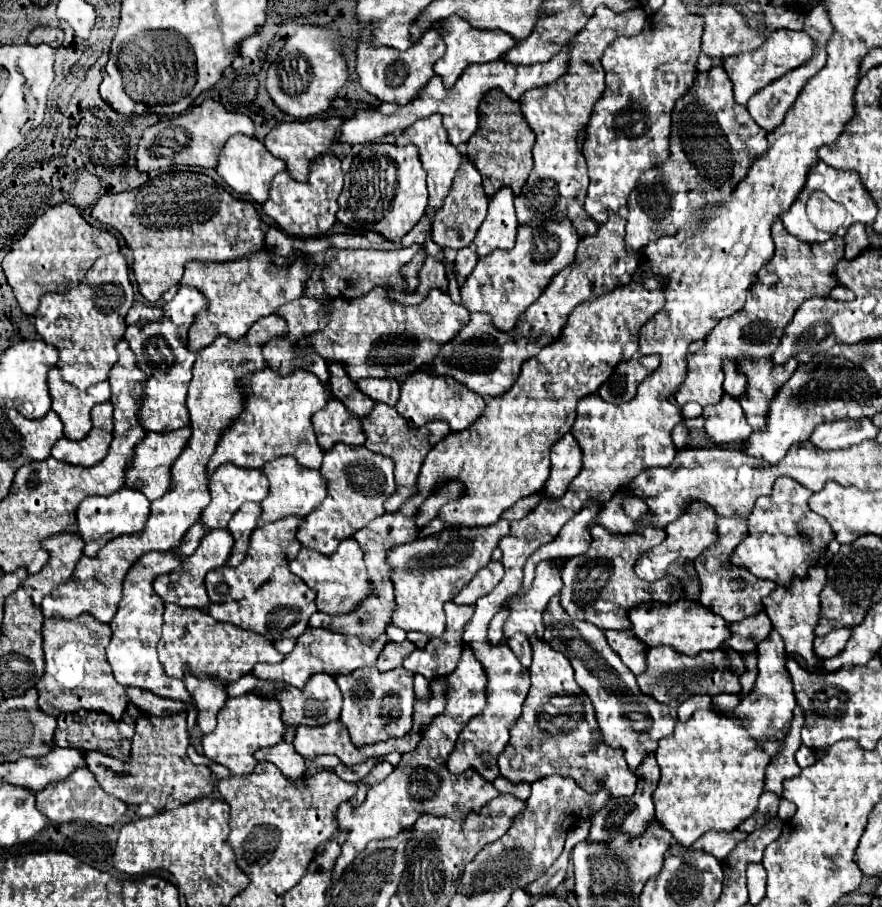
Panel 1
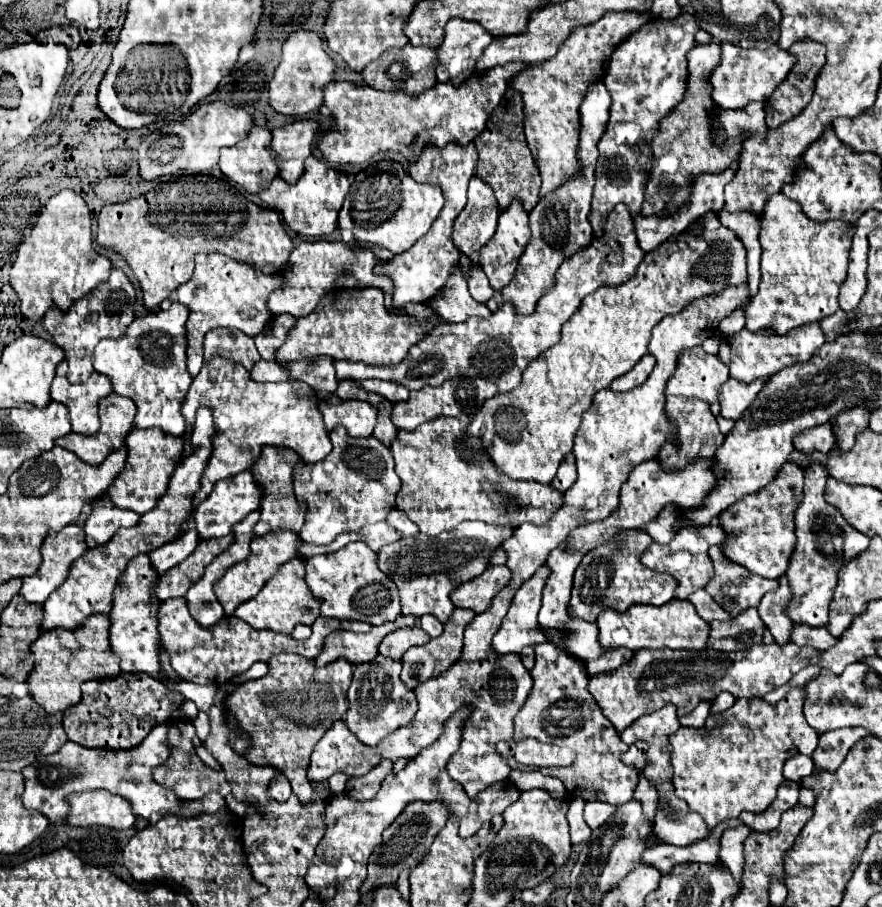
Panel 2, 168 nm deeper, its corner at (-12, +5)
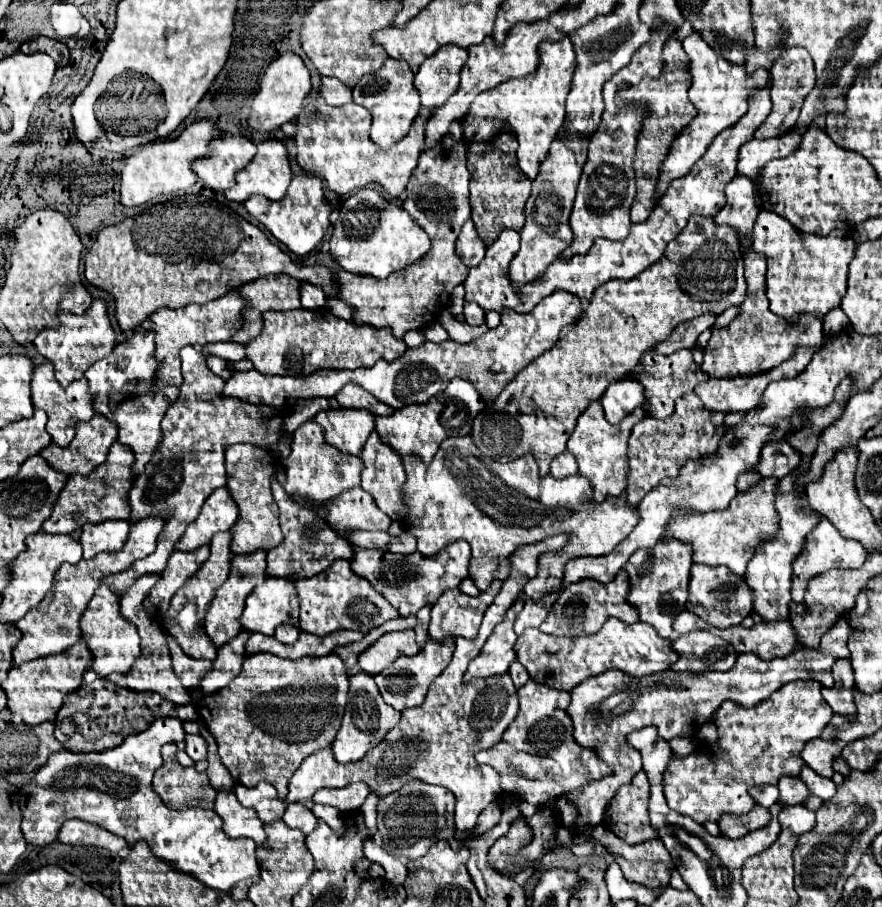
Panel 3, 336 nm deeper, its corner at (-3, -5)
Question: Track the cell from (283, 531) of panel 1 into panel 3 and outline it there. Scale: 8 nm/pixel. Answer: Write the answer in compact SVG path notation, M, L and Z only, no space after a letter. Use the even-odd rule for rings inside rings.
M255 551L255 555L235 555L235 559L231 559L229 579L217 589L217 593L209 605L209 611L205 615L205 633L215 643L215 647L225 645L229 639L233 639L243 629L243 625L239 623L239 617L243 613L247 595L253 591L253 587L257 583L261 583L265 579L265 571L263 571L263 567L267 567L265 557L267 557L265 551Z

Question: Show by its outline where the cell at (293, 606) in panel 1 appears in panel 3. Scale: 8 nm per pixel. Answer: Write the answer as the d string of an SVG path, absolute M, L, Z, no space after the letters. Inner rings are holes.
M265 579L245 601L241 615L243 629L273 635L277 625L299 625L299 597L291 579Z

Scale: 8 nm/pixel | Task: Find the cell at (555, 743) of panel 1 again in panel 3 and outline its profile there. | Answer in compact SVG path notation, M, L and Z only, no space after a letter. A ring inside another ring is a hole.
M533 679L527 681L519 691L519 713L513 719L513 723L507 727L503 733L503 743L507 743L513 751L525 751L525 753L535 753L541 757L551 757L555 759L563 775L553 781L553 787L549 785L535 785L533 793L525 793L523 797L533 803L533 805L543 805L549 799L555 799L563 795L565 791L579 789L595 779L603 779L605 775L612 775L613 770L593 751L585 751L585 747L579 747L571 735L571 719L565 713L567 703L571 701L567 691L555 691L551 687L543 687L541 683L535 683Z

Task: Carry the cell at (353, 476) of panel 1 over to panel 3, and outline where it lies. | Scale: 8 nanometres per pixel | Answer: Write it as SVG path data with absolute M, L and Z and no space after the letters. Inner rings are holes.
M307 421L293 433L291 455L279 465L277 475L279 475L279 483L283 483L285 491L297 503L305 505L303 501L309 499L321 505L323 501L337 497L345 489L359 485L359 475L363 467L361 463L363 461L355 455L343 455L341 451L335 451L335 447L327 447L327 443L323 443L323 429L317 423Z

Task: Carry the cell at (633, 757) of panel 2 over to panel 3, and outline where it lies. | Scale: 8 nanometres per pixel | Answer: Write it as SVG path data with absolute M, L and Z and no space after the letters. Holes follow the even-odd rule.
M841 619L835 623L835 627L831 627L831 631L827 631L827 635L823 635L821 645L817 649L797 647L791 655L781 659L771 659L771 663L763 663L763 659L755 659L755 655L739 655L735 667L731 667L725 673L707 671L703 675L691 675L691 673L663 671L663 673L645 675L631 683L631 677L623 675L621 671L605 671L603 675L585 679L579 687L575 687L575 691L571 691L571 703L567 707L567 715L573 721L573 737L581 747L593 749L607 765L615 765L615 767L611 777L589 783L581 789L575 789L555 799L563 825L573 835L583 835L587 827L601 825L603 821L601 813L605 813L607 803L611 801L617 787L621 787L623 783L631 783L631 777L641 769L639 751L627 743L627 735L631 731L653 725L657 729L657 735L665 741L671 741L673 737L695 739L693 731L709 723L711 715L717 711L717 707L723 701L731 697L733 691L739 691L739 705L753 707L755 703L761 703L763 699L767 699L767 695L771 695L773 691L777 691L779 687L791 681L819 679L825 687L833 687L831 667L837 659L849 657L847 651L849 631L851 627L847 619ZM575 801L579 807L575 807ZM575 811L581 811L583 815L587 811L587 817L577 817Z

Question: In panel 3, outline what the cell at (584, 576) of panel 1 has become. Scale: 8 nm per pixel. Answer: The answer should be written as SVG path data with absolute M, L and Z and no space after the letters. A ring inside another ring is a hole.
M617 577L615 579L615 587L609 585L609 589L605 589L603 583L595 583L593 579L585 579L583 583L571 585L567 591L563 591L555 603L555 607L551 607L547 619L541 623L541 631L547 635L565 635L565 637L579 637L579 635L593 635L597 633L603 623L609 617L615 617L627 625L633 625L639 621L639 615L635 615L635 611L631 611L631 607L627 607L627 579L625 577Z

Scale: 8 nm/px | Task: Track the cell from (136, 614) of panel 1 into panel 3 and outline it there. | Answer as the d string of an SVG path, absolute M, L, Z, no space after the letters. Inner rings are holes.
M103 585L97 587L85 613L81 615L81 635L93 653L89 669L95 671L97 677L107 677L109 673L123 675L123 671L127 671L127 667L131 667L131 663L139 657L139 635L135 635L135 627L119 615L119 599L115 599L115 595L111 595L111 591Z

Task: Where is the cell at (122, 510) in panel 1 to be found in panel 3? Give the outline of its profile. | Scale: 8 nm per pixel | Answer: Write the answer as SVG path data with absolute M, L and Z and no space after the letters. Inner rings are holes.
M107 521L91 525L87 523L81 533L81 545L83 545L83 559L91 559L97 553L113 553L119 551L129 535L129 525L125 521Z

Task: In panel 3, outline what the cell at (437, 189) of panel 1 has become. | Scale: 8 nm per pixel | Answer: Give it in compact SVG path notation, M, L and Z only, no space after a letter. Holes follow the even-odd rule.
M465 145L437 147L437 179L433 175L419 171L419 179L413 175L407 185L407 199L403 201L403 209L415 219L415 223L429 235L431 249L429 253L413 263L409 269L403 269L401 275L389 275L385 281L377 281L371 277L351 275L347 271L337 271L333 275L337 283L337 299L353 307L353 323L369 323L373 327L389 325L395 339L403 339L403 335L411 329L423 329L425 325L435 323L449 305L451 291L463 283L469 273L469 267L455 253L455 241L461 233L463 223L471 217L469 209L469 179L467 171L467 149Z

